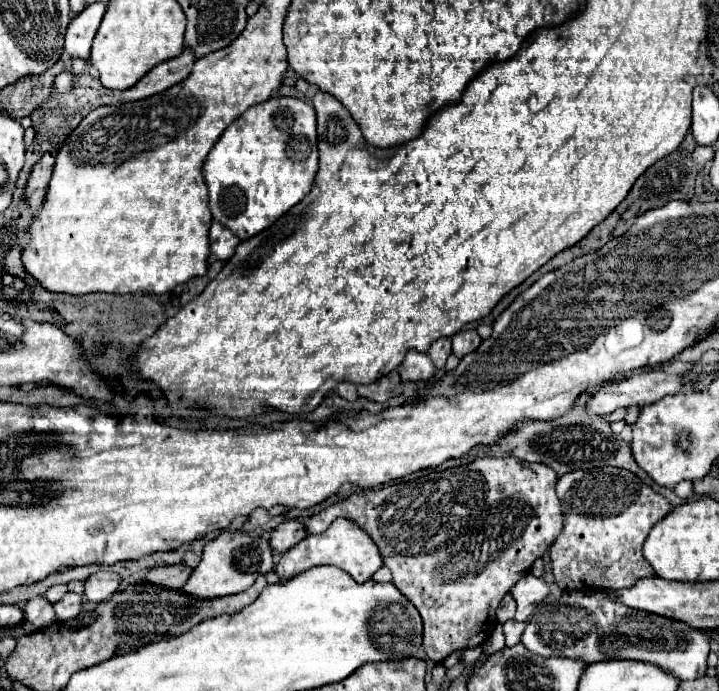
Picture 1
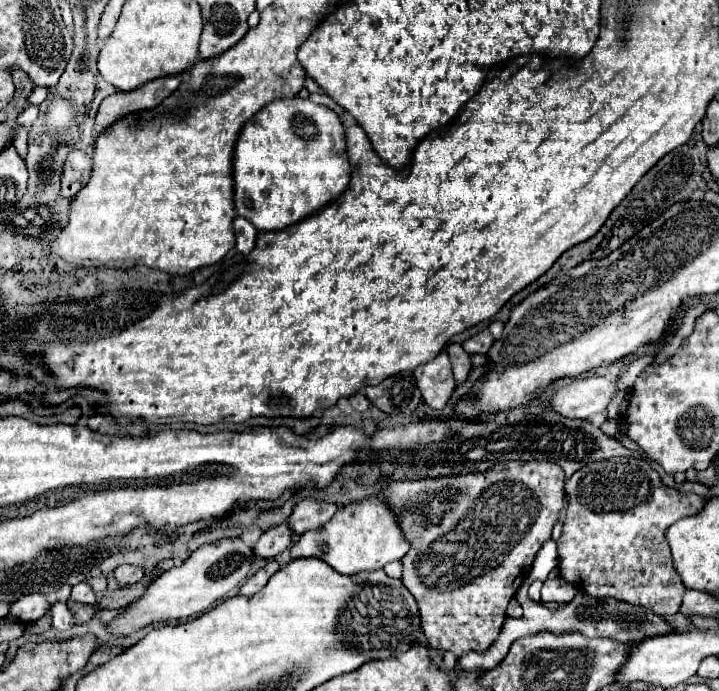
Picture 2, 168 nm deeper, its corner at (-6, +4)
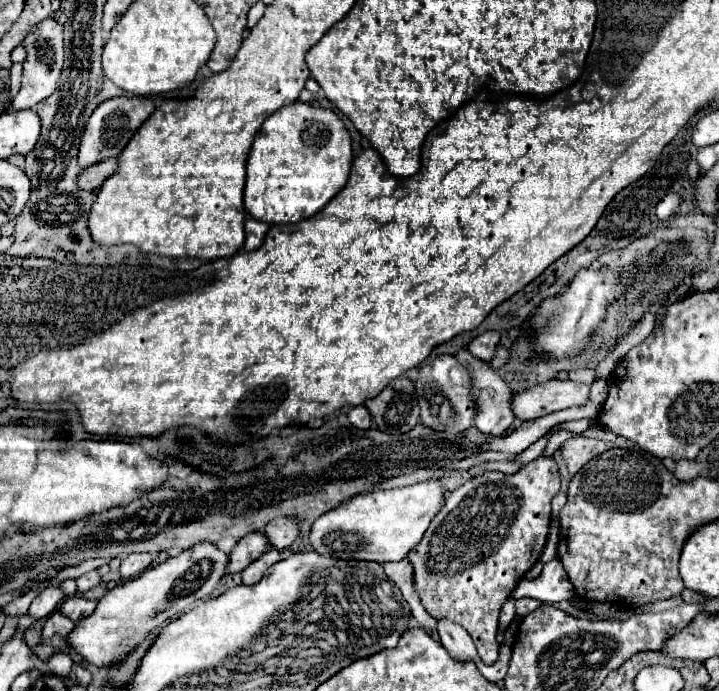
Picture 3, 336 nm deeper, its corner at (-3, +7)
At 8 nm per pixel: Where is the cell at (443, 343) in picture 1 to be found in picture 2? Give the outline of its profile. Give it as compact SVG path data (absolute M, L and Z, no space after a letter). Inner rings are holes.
M454 343L454 345L448 347L448 355L450 355L450 361L452 361L452 369L454 369L456 383L464 383L466 377L468 377L468 373L472 371L470 355L458 343Z

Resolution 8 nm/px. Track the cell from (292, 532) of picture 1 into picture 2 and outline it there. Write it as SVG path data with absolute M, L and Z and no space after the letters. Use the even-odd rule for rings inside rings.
M284 523L264 531L252 551L260 559L272 559L282 551L286 551L290 545L292 545L292 531L288 531L288 525Z

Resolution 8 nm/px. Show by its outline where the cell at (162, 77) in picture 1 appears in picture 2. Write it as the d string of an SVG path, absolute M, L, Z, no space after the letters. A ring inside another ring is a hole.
M176 75L176 79L156 79L156 83L146 83L140 87L140 91L130 91L130 93L114 93L106 97L100 103L98 115L96 115L96 125L94 125L94 139L100 137L112 123L118 119L138 113L138 111L148 111L158 107L176 87L180 85L182 75Z

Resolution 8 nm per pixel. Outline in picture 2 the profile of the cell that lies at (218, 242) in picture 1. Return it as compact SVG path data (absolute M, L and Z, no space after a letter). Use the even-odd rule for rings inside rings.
M244 217L234 219L234 231L236 231L236 249L240 253L250 253L256 243L258 229Z

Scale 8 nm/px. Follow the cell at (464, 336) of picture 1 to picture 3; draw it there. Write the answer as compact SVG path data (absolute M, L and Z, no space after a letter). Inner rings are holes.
M485 332L485 334L477 336L477 338L473 338L473 340L469 342L467 350L469 350L473 356L489 362L489 360L493 358L493 354L495 354L495 346L497 346L497 344L499 344L499 332Z

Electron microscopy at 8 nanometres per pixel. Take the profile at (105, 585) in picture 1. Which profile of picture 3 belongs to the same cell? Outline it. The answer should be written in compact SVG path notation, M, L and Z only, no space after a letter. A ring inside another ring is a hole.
M129 554L123 562L121 562L121 578L129 580L133 576L139 576L141 572L145 572L153 562L151 554Z

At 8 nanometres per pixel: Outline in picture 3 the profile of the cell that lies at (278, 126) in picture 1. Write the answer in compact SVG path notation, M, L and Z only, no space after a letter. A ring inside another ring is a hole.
M299 100L279 108L263 122L249 150L245 210L265 224L297 224L315 216L347 184L351 156L351 136L333 110Z

